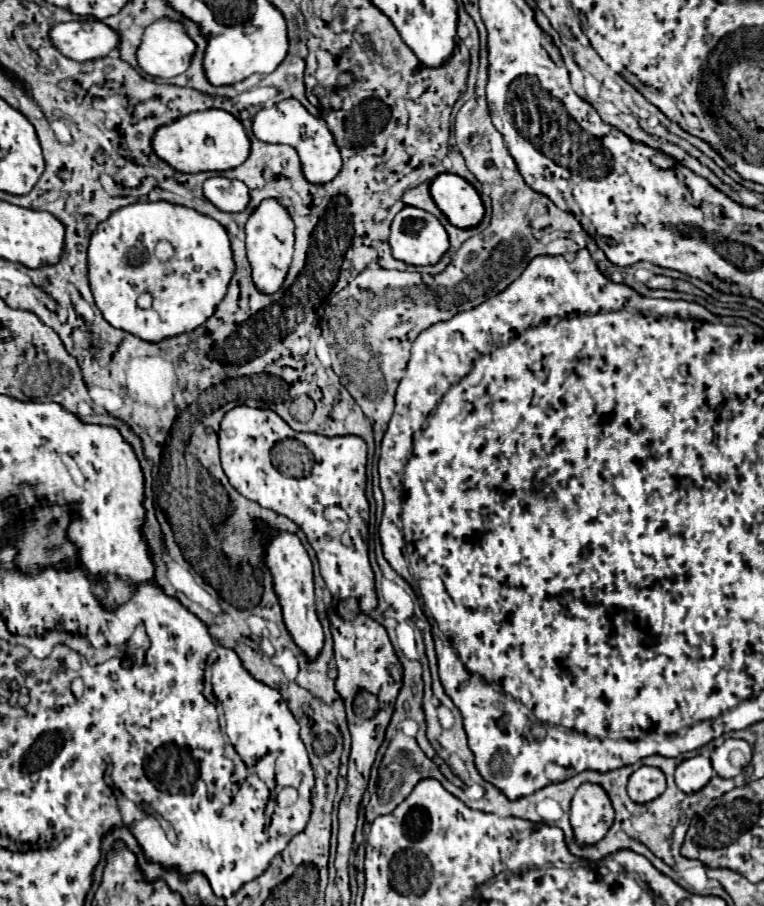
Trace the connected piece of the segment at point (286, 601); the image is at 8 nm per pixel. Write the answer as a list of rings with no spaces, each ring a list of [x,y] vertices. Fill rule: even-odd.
[[[274,532],[272,540],[266,538],[266,564],[272,570],[274,576],[274,588],[280,598],[282,614],[288,632],[292,634],[294,642],[304,650],[308,658],[316,658],[324,644],[322,624],[316,616],[316,604],[314,604],[314,582],[312,582],[312,562],[308,558],[308,552],[304,550],[298,536],[290,532]]]

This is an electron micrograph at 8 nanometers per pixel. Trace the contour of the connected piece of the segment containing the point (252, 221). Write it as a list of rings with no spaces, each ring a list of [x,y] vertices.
[[[264,200],[246,222],[246,250],[252,266],[252,280],[262,294],[274,294],[280,290],[294,252],[294,222],[288,210],[276,200]]]

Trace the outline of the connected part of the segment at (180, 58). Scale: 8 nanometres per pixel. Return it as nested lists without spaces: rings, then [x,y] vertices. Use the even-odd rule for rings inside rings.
[[[162,18],[146,28],[142,44],[138,48],[138,64],[142,66],[144,72],[148,72],[154,78],[172,78],[172,76],[178,76],[178,74],[188,70],[194,50],[196,50],[196,44],[186,34],[184,26],[176,20]]]

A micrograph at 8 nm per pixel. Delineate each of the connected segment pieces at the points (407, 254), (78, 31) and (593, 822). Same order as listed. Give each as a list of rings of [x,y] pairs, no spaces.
[[[404,206],[392,222],[390,246],[392,246],[392,254],[396,260],[402,260],[412,266],[426,266],[426,264],[436,264],[450,244],[448,244],[448,234],[444,226],[434,214],[414,208],[414,206]]]
[[[76,20],[54,24],[50,30],[52,44],[68,58],[86,62],[106,58],[120,44],[118,32],[100,20]]]
[[[582,784],[574,798],[570,810],[570,824],[576,832],[580,844],[596,844],[606,836],[614,822],[614,808],[600,784]]]

